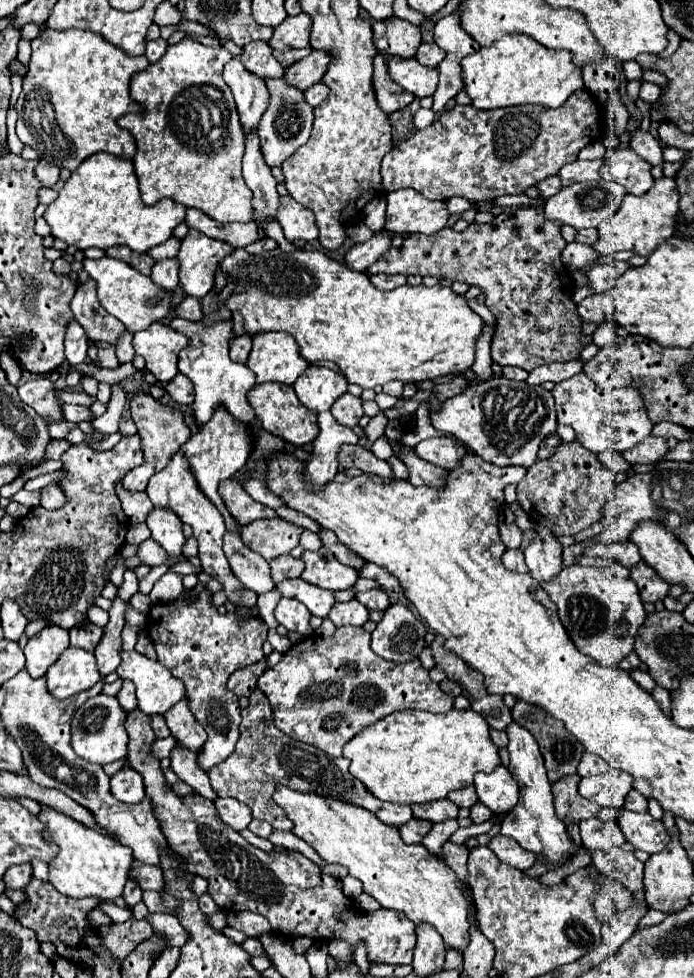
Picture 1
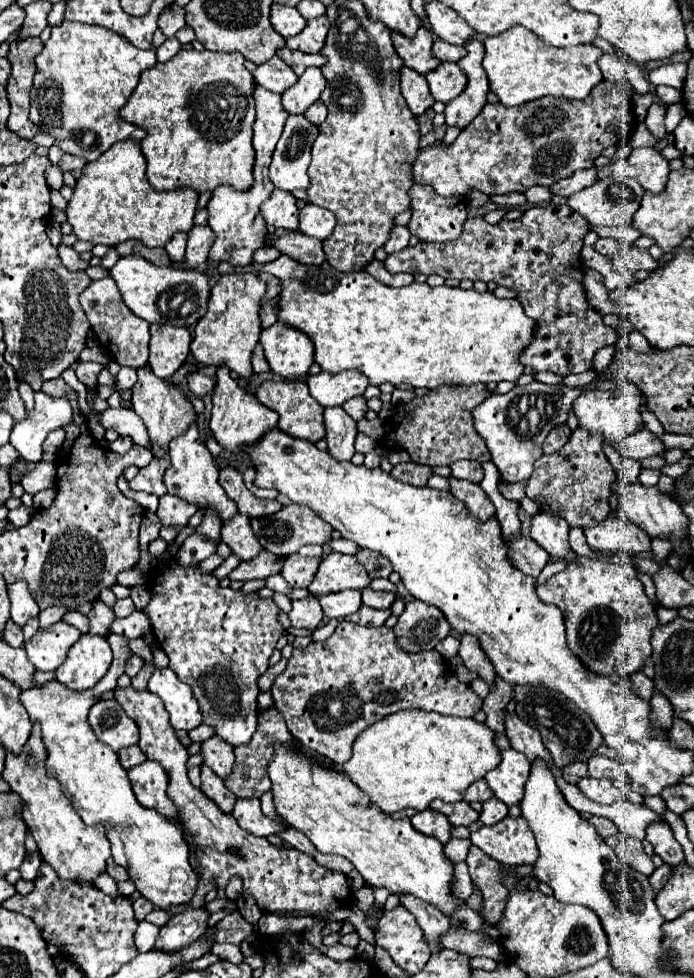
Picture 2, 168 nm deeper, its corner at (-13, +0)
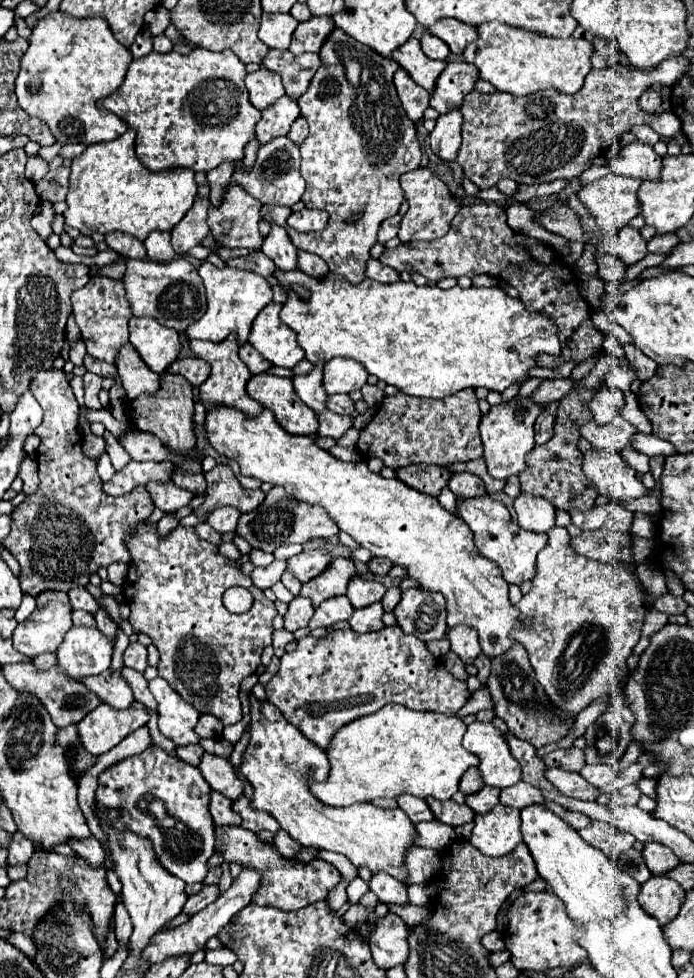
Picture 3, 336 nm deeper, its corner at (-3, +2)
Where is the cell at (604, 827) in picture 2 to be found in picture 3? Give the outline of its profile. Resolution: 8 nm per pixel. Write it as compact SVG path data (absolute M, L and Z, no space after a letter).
M566 811L566 813L562 815L562 819L564 819L570 827L574 827L574 829L582 829L582 827L586 827L586 825L592 823L592 819L586 817L584 813L572 813L572 811Z

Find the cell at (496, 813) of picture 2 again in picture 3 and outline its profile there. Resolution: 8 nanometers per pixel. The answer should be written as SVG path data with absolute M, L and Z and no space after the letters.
M484 787L482 791L468 795L466 805L474 813L488 813L490 809L494 809L498 805L498 795L500 795L500 791L496 787Z

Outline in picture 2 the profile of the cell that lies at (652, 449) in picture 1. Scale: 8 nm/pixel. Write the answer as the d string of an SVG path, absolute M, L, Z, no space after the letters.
M642 427L636 433L624 437L616 445L616 451L620 451L620 455L624 455L628 459L642 461L642 459L652 457L652 455L662 455L664 445L662 445L662 441L654 433L650 433L646 427Z

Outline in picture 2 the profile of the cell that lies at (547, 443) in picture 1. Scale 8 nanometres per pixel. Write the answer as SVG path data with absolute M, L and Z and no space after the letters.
M558 425L556 429L552 429L550 431L550 435L546 437L546 441L544 441L544 445L542 445L542 449L544 449L544 453L548 455L548 453L556 453L560 447L564 447L564 443L568 441L568 437L570 437L570 429L568 429L568 425Z

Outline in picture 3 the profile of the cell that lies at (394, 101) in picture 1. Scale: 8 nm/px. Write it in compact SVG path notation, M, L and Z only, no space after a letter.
M400 67L394 75L394 85L398 91L398 97L402 101L402 107L406 111L406 115L412 121L422 119L424 111L428 109L428 101L430 101L430 93L426 89L422 89L418 83L412 81L412 77Z

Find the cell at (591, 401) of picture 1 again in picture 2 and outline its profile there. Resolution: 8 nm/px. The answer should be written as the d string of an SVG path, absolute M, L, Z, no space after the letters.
M624 385L616 391L586 391L584 395L580 395L580 399L576 399L574 403L574 413L578 415L578 421L582 427L588 427L588 431L594 433L602 433L604 441L608 445L618 443L620 439L624 439L624 435L630 435L632 431L638 431L640 427L644 427L642 423L642 415L640 415L640 405L644 403L644 397L640 393L638 387L634 385Z

